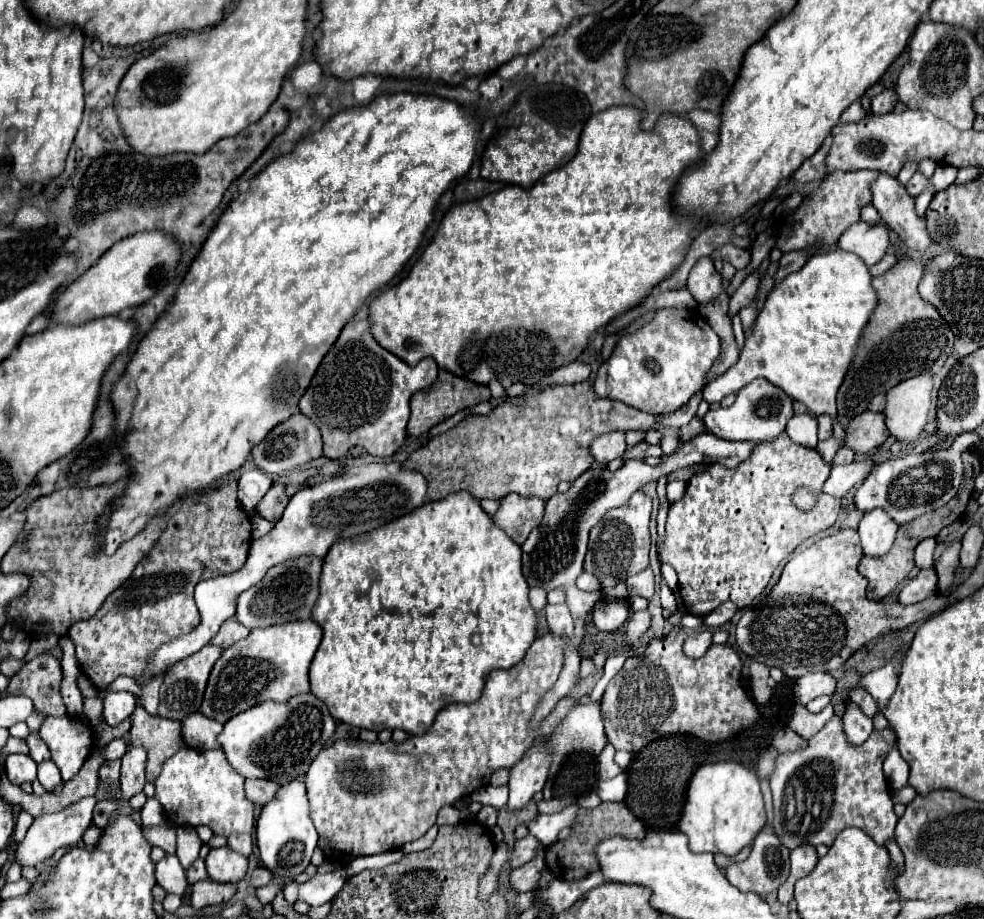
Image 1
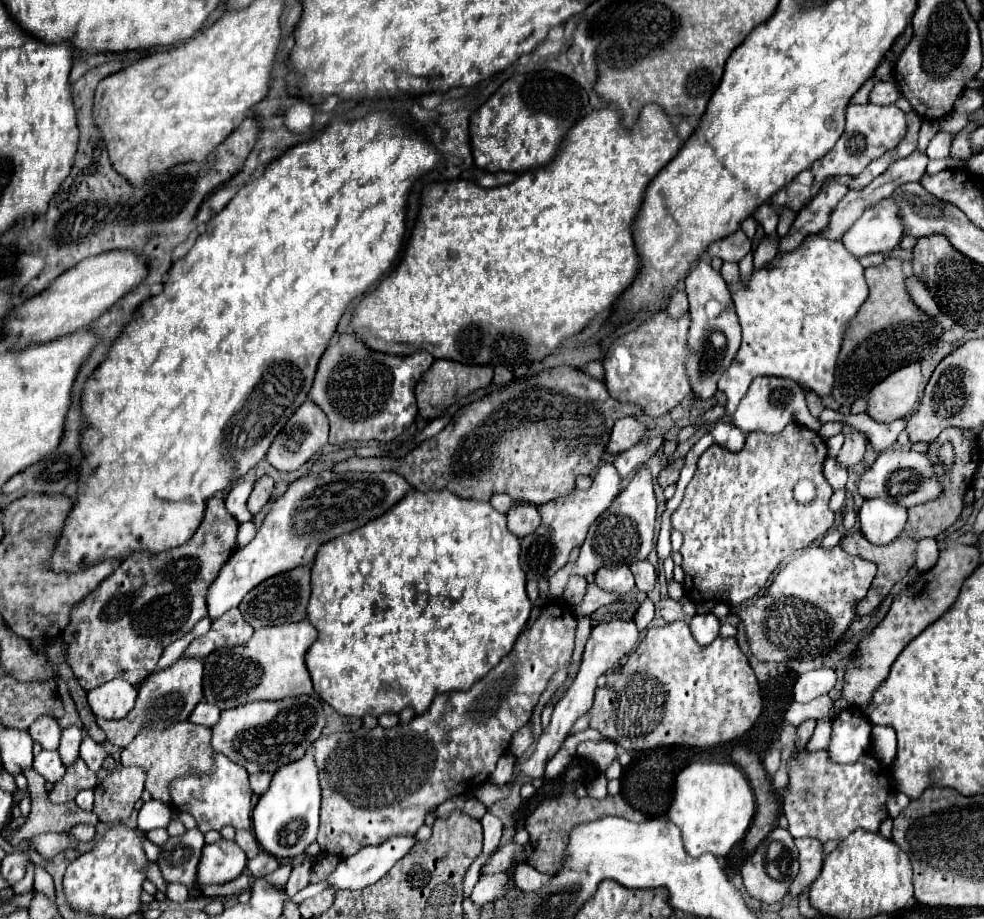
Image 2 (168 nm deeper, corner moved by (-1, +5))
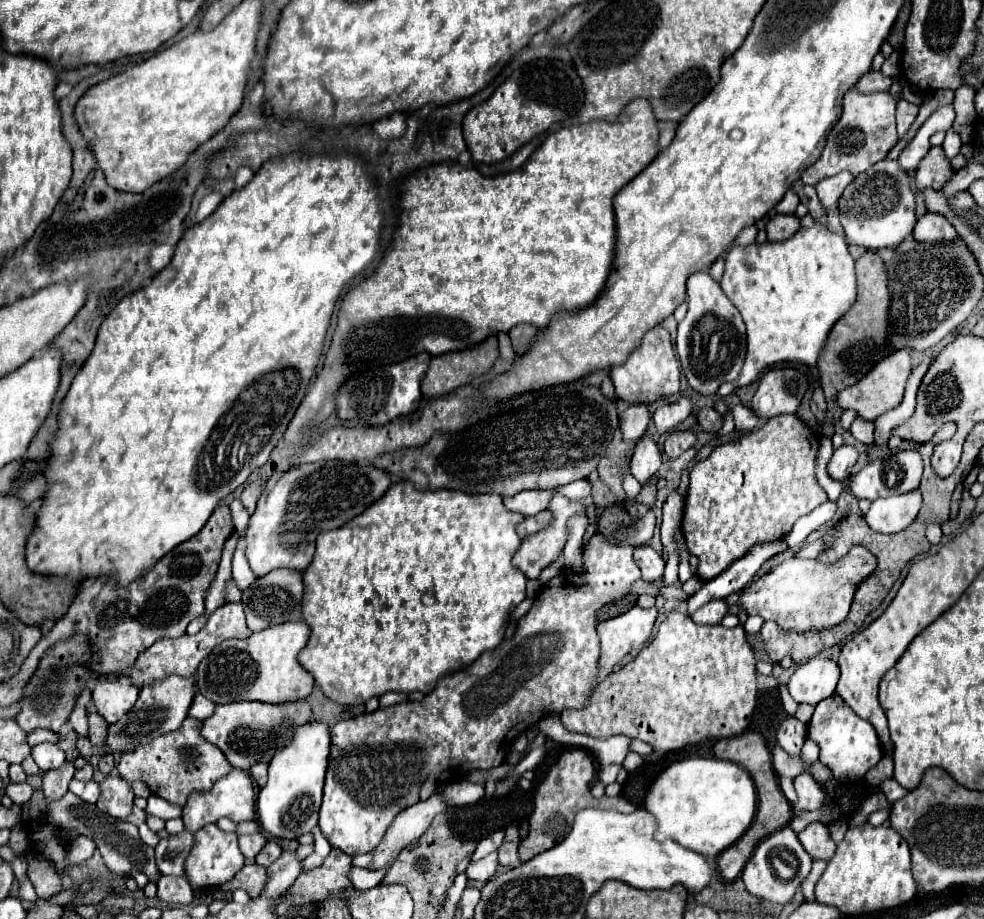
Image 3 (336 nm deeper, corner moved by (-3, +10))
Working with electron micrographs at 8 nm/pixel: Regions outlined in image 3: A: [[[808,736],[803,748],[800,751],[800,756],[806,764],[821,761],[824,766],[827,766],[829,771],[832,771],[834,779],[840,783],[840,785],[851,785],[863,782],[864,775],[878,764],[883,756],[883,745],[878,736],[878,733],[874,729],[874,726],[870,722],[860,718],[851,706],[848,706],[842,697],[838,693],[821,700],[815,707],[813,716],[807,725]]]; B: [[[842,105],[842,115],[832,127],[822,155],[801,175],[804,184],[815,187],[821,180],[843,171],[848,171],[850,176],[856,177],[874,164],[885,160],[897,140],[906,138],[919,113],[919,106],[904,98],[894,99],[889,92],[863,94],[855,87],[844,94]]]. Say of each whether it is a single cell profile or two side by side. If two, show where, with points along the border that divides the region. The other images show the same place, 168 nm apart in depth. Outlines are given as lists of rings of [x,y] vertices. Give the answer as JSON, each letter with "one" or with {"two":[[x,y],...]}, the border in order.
{"A":{"two":[[807,739],[812,739],[819,747],[819,760]]},"B":{"two":[[897,99],[895,109],[897,139]]}}

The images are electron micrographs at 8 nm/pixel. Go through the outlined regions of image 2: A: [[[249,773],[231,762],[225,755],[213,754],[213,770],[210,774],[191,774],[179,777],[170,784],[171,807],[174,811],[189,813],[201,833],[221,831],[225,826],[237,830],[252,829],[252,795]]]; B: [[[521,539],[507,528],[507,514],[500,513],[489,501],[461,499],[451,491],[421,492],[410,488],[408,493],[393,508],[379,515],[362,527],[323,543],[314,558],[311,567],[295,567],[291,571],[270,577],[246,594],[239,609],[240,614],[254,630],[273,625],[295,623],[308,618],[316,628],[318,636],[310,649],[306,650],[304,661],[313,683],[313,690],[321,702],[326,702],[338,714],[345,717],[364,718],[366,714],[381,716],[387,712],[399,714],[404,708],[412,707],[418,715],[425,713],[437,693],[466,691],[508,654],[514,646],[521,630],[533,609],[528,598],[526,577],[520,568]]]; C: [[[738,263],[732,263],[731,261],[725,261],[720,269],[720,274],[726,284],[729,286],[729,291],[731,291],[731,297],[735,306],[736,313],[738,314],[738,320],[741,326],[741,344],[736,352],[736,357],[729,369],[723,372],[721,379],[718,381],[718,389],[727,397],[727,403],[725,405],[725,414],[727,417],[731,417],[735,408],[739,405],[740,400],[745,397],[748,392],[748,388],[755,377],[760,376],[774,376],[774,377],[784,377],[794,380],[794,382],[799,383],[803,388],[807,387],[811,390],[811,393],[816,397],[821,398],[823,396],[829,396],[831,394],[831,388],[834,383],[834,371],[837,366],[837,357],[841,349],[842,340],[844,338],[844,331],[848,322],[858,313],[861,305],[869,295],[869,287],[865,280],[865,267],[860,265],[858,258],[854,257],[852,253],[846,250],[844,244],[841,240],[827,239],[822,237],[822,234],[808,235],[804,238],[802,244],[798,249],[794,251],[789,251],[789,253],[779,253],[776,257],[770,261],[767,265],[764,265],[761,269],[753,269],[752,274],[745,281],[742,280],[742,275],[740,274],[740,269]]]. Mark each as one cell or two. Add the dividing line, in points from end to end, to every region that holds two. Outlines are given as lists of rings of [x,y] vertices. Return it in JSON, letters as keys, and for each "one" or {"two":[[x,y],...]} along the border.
{"A":"one","B":{"two":[[311,567],[310,594],[306,608],[307,617]]},"C":"one"}

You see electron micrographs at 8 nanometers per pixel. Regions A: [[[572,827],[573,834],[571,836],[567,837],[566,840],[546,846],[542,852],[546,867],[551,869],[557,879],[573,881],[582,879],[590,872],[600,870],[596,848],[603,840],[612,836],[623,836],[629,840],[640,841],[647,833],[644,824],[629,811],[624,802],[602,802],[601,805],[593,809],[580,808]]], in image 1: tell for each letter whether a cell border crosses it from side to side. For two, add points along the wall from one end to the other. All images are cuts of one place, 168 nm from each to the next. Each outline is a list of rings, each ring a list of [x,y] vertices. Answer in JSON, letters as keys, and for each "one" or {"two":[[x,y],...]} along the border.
{"A":"one"}

